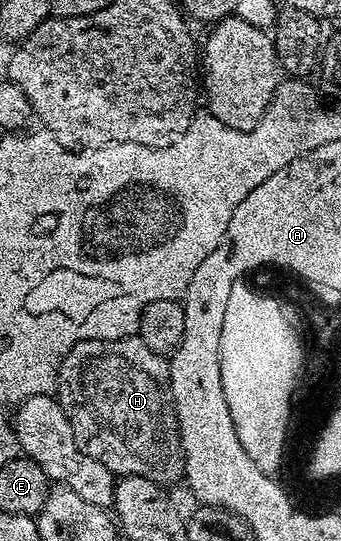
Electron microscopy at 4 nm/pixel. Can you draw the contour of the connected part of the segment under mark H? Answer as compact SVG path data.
M137 334L133 336L125 336L123 340L81 340L76 346L72 346L72 350L67 354L60 367L58 367L58 383L56 385L56 399L60 407L64 410L64 414L68 418L68 422L72 426L72 434L74 435L74 443L78 445L80 451L88 458L98 460L108 471L123 476L143 476L159 486L167 486L166 484L174 484L183 479L184 462L176 451L176 440L166 429L166 412L162 409L162 392L164 396L164 385L168 380L168 368L164 363L163 357L154 356L152 350L148 350L148 346L144 346L144 342Z

